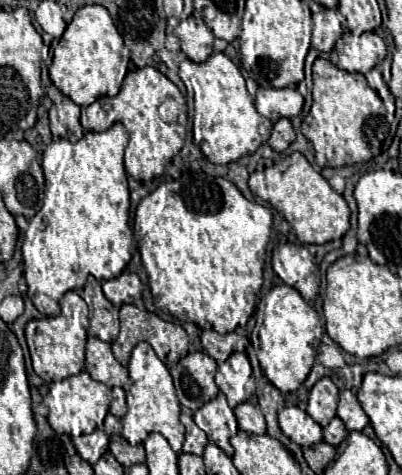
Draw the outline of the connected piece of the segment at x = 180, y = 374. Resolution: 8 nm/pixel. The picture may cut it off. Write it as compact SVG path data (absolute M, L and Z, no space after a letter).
M190 353L170 367L178 399L184 407L196 411L218 395L214 383L216 361L208 353Z

